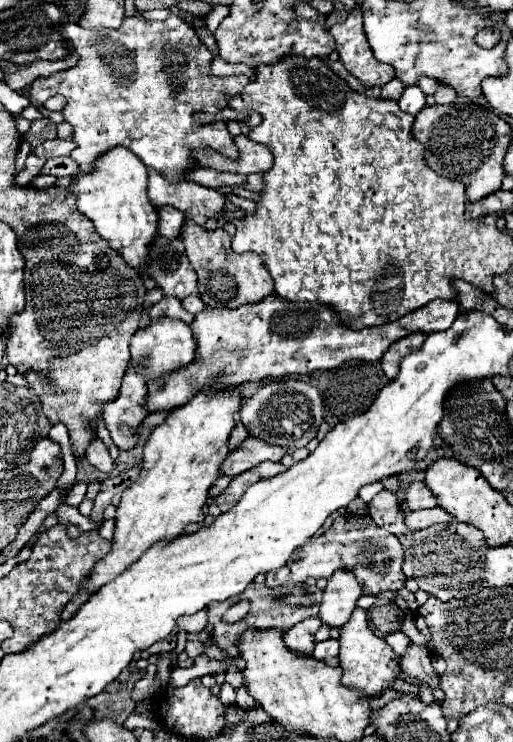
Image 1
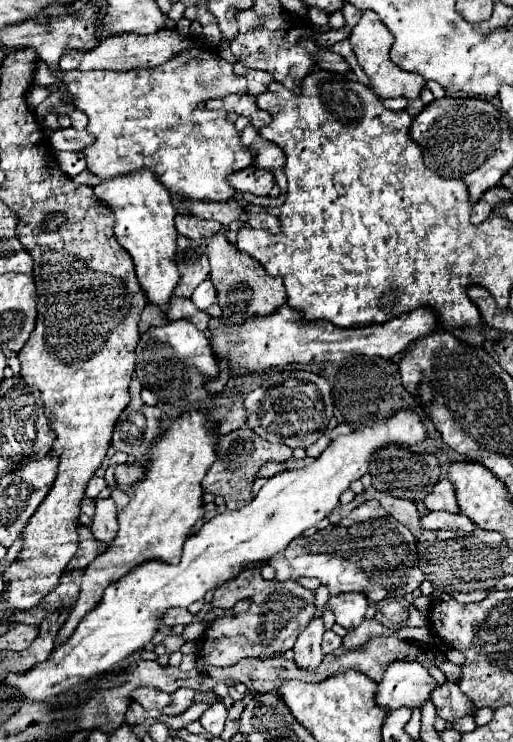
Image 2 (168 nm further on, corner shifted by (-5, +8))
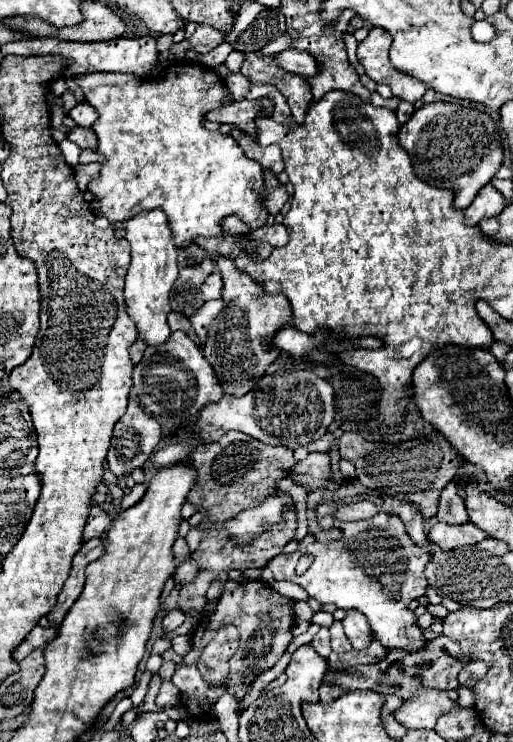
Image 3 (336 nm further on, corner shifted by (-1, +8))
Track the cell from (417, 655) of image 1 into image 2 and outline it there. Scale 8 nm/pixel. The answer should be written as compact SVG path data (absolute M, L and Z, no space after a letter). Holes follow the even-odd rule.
M453 682L437 686L435 692L431 694L431 700L435 704L437 716L443 718L445 722L455 722L463 716L475 716L475 712L477 712L473 708L471 700Z

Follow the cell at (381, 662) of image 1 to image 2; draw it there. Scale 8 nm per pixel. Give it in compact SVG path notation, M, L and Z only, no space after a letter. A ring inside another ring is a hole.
M395 662L395 664L389 664L387 670L385 670L385 676L383 680L379 682L379 690L377 690L377 704L381 708L387 708L387 710L397 710L401 706L405 708L423 708L423 704L431 698L431 692L435 690L437 682L431 678L431 674L419 664L419 662Z

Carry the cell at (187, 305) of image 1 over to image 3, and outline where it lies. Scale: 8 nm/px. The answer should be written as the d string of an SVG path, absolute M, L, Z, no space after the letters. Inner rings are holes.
M213 272L213 274L211 274L211 276L207 276L207 280L203 282L203 288L201 288L203 298L205 298L205 300L219 298L219 296L221 296L221 286L223 286L221 276L219 276L217 272Z

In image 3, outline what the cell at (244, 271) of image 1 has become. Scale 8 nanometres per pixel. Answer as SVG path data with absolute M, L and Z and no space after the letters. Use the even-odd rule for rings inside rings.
M215 256L219 274L223 276L223 310L209 326L209 340L203 346L203 356L213 366L219 382L225 386L237 380L259 378L265 368L279 356L279 350L267 344L273 334L291 322L291 306L283 294L267 294L263 284L251 280L251 276L239 272L231 258Z

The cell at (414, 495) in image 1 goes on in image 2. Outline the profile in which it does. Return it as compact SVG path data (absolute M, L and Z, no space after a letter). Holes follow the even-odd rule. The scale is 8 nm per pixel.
M439 480L431 496L425 500L429 510L447 510L447 512L459 512L459 504L455 500L455 488L449 480Z

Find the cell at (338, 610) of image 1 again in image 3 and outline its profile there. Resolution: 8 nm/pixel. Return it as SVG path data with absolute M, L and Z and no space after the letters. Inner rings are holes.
M347 612L347 616L343 618L343 628L355 650L363 650L373 634L367 624L367 618L361 612Z

